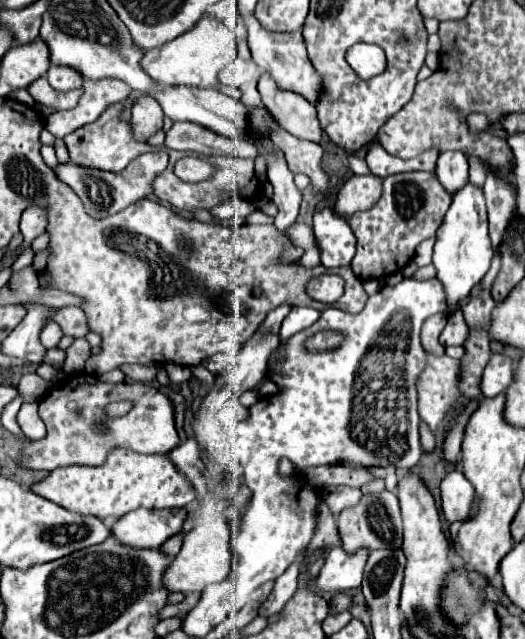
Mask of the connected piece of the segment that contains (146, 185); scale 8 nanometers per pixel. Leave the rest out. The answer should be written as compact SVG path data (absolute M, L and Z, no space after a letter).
M164 151L144 153L138 159L134 159L124 171L120 173L110 173L110 171L96 171L96 169L86 169L78 167L74 163L58 165L56 175L62 183L66 183L74 193L80 197L82 205L86 207L86 213L94 219L102 219L108 215L114 215L122 209L126 209L132 203L138 203L140 199L146 199L152 195L152 181L156 179L158 173L162 173L168 165L168 155Z

